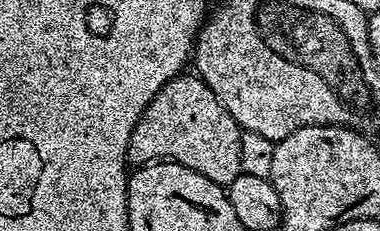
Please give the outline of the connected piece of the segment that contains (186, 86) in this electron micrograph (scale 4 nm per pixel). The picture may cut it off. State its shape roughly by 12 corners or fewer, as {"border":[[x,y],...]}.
{"border":[[195,74],[162,85],[127,162],[186,165],[225,189],[242,128]]}

